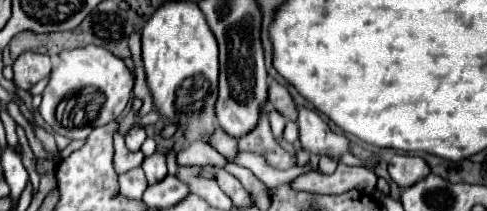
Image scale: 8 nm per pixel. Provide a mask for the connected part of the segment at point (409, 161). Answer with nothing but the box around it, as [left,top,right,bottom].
[389,155,431,187]

